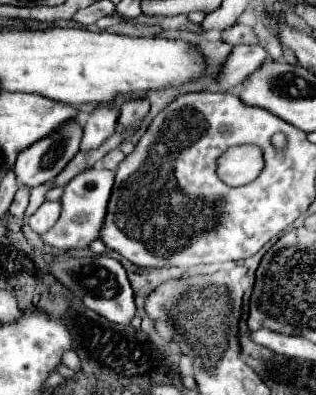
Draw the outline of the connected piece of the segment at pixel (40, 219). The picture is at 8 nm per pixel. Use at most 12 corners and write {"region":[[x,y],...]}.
{"region":[[45,202],[29,226],[37,234],[51,230],[61,214],[59,202]]}

